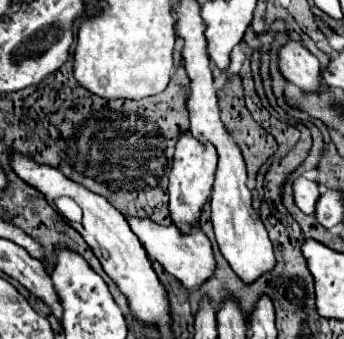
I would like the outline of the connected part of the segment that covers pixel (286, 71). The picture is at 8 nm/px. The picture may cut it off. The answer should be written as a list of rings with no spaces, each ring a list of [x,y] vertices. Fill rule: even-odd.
[[[289,40],[279,48],[279,72],[283,78],[305,92],[313,92],[321,82],[319,60],[295,40]]]

